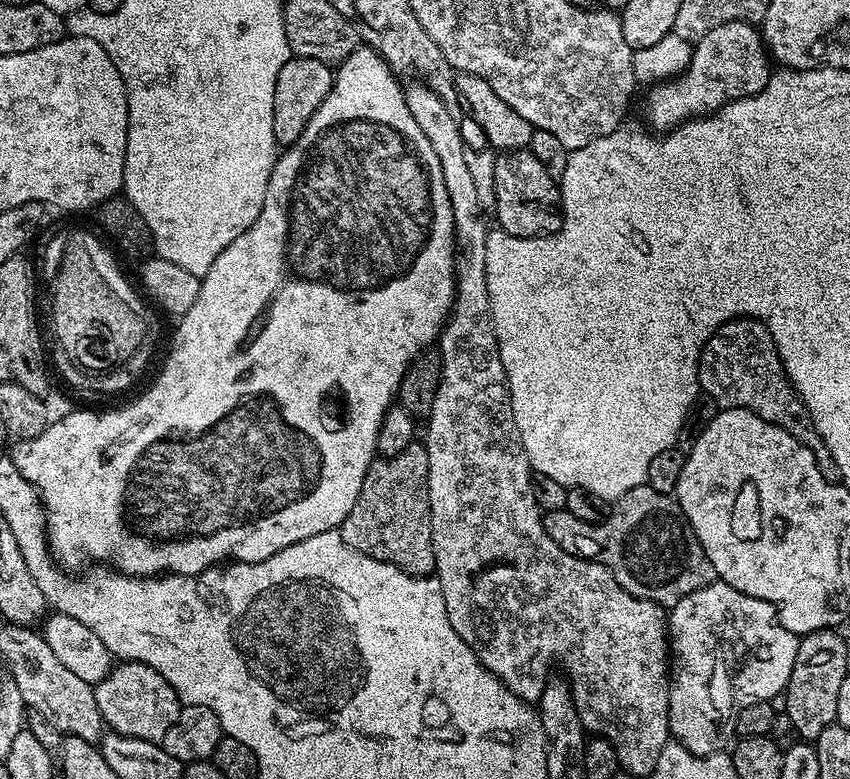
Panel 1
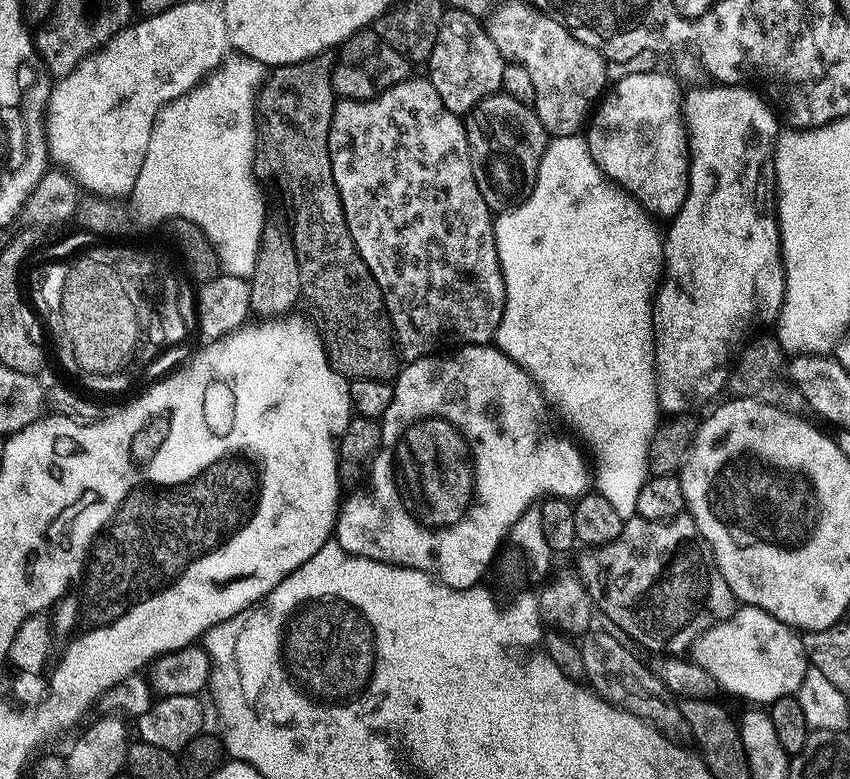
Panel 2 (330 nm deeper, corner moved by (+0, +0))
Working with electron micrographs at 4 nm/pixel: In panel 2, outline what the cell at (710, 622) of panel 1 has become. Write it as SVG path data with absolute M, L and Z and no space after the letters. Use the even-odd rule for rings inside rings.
M737 607L728 620L721 620L696 637L690 658L720 684L725 693L752 700L756 706L770 706L778 698L796 694L809 668L801 633L774 618L766 610Z

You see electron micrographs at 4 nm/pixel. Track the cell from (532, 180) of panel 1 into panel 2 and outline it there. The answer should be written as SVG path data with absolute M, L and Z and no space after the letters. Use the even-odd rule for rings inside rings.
M503 94L486 97L467 113L464 125L470 146L474 182L493 213L509 212L524 203L538 178L542 154L550 134L542 126L535 107Z

